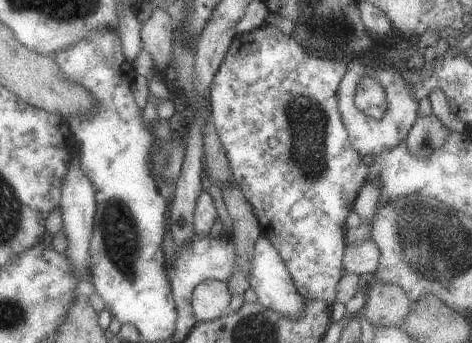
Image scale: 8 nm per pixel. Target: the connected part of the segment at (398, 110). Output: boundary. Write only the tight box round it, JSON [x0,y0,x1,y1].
[336,60,418,158]

